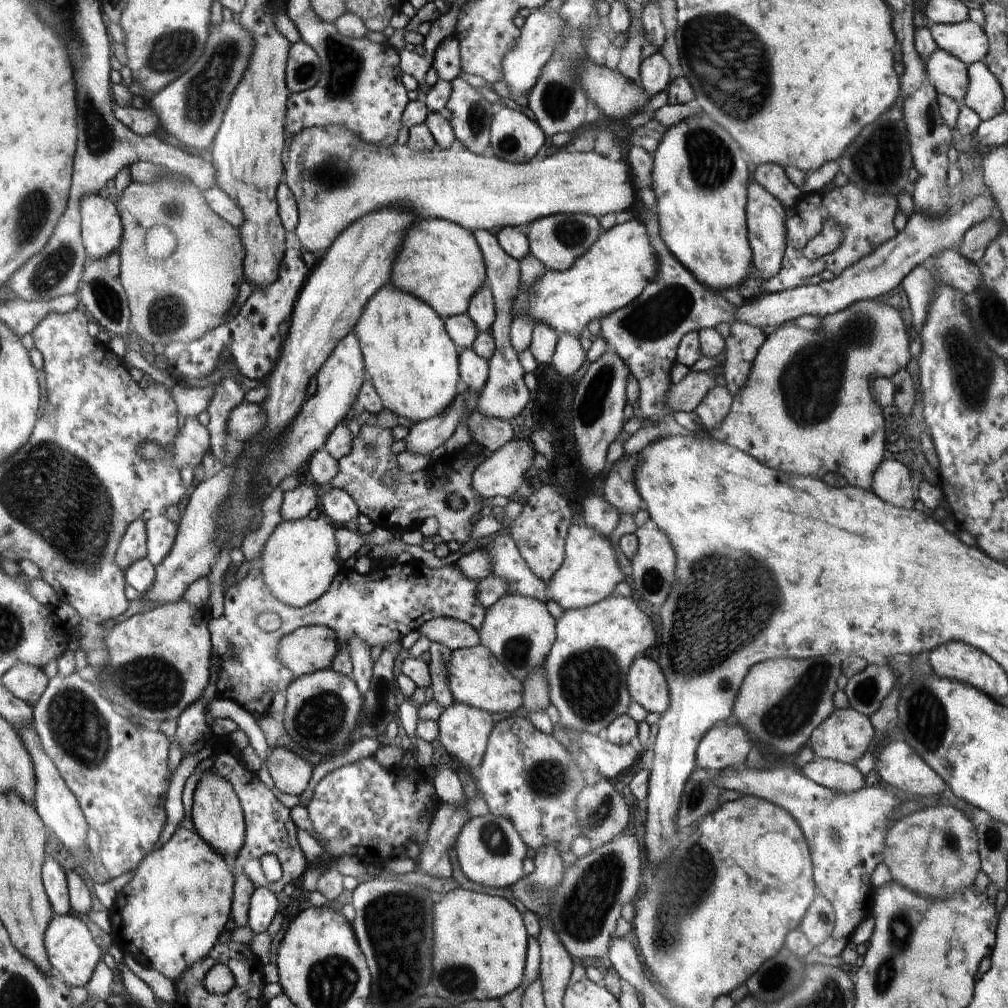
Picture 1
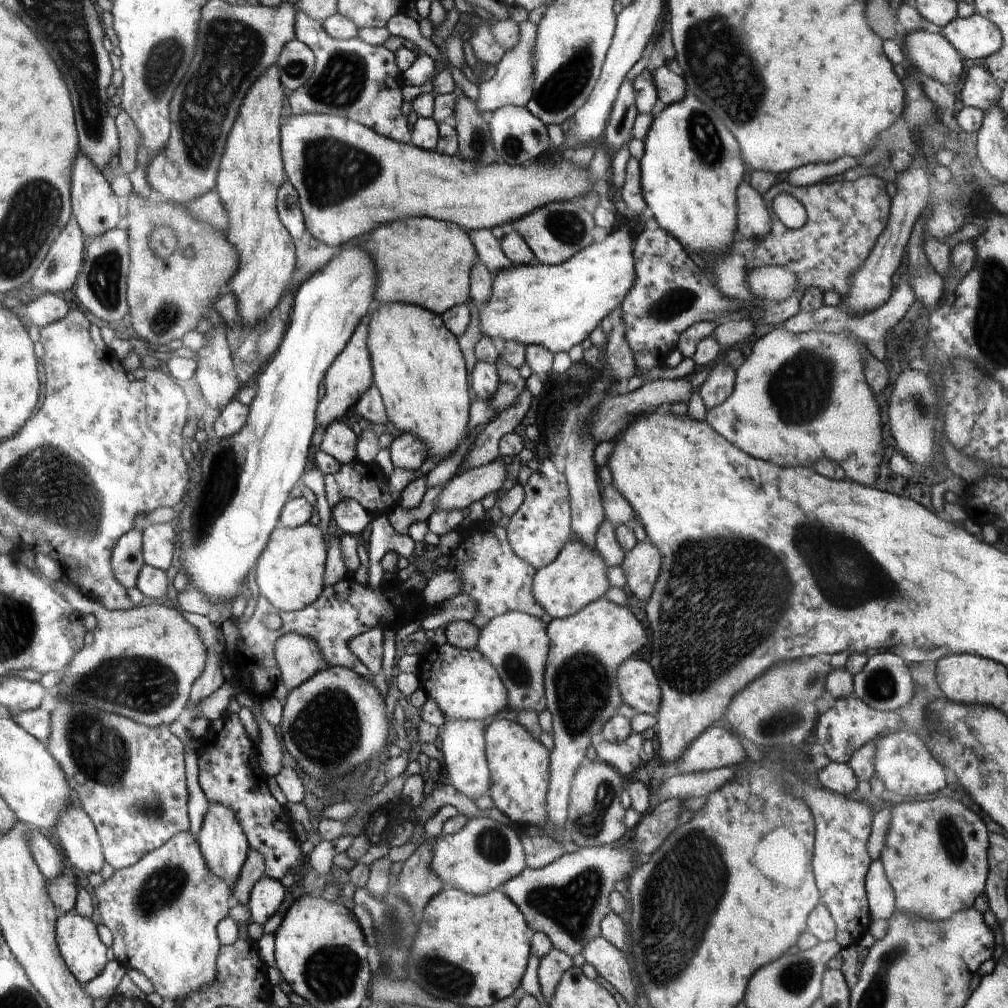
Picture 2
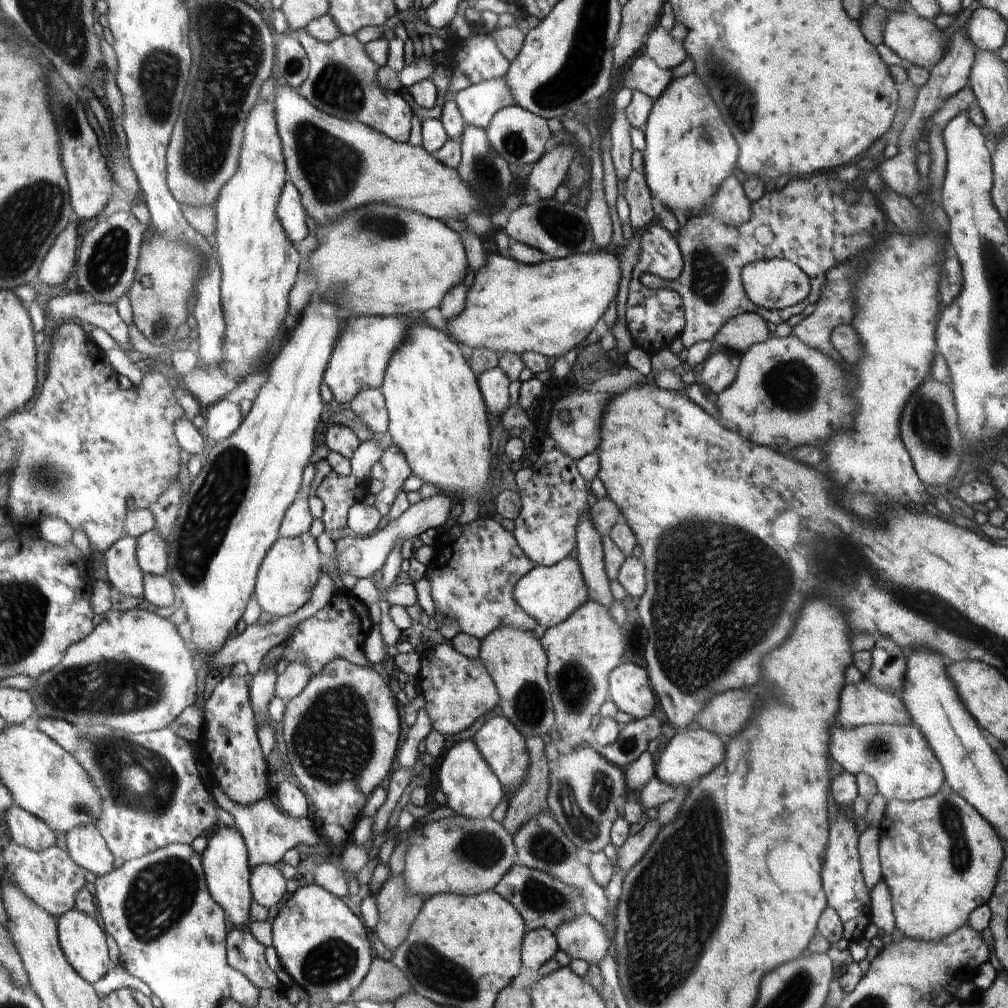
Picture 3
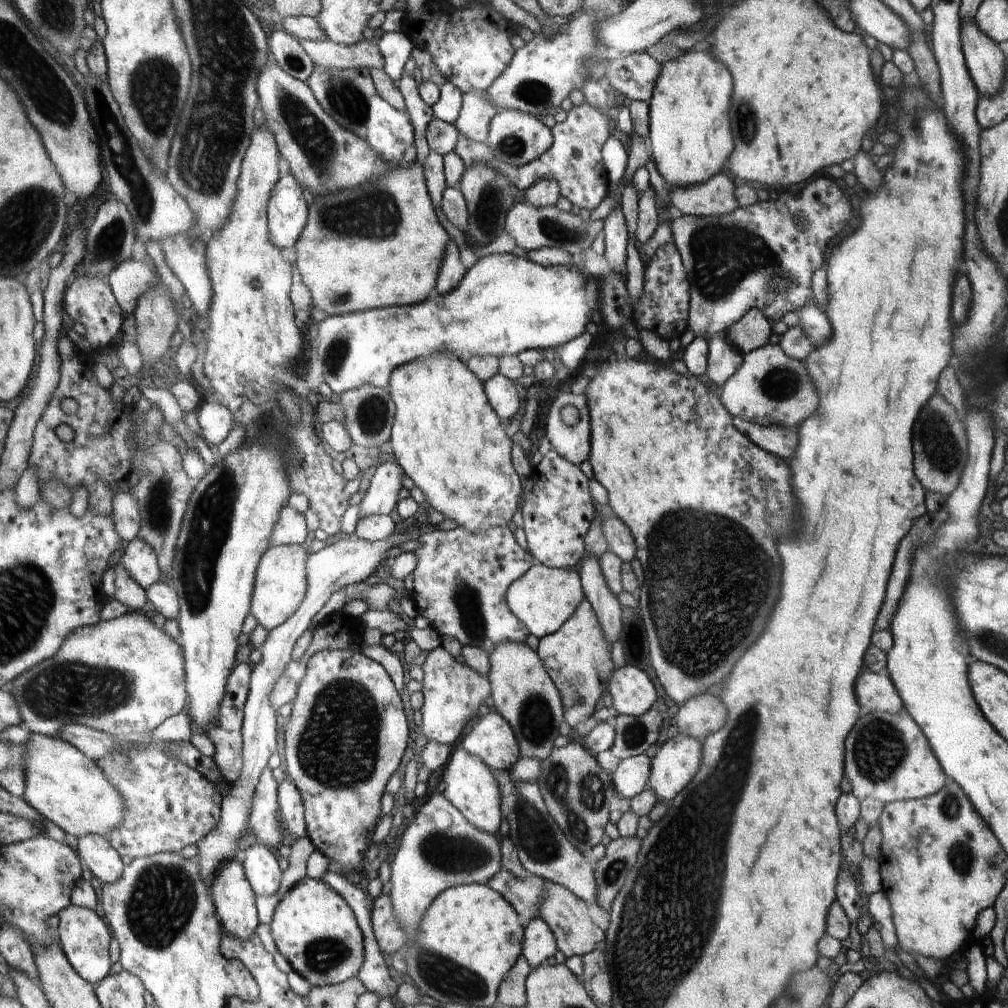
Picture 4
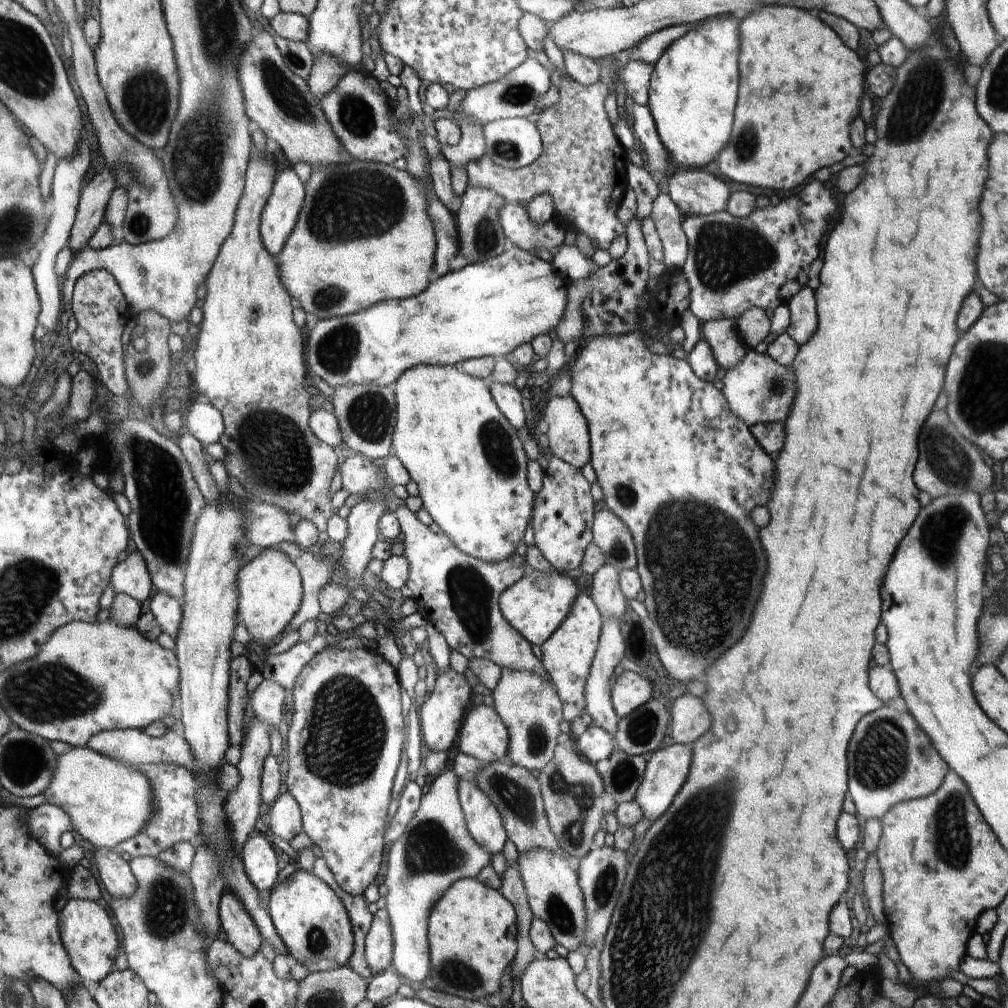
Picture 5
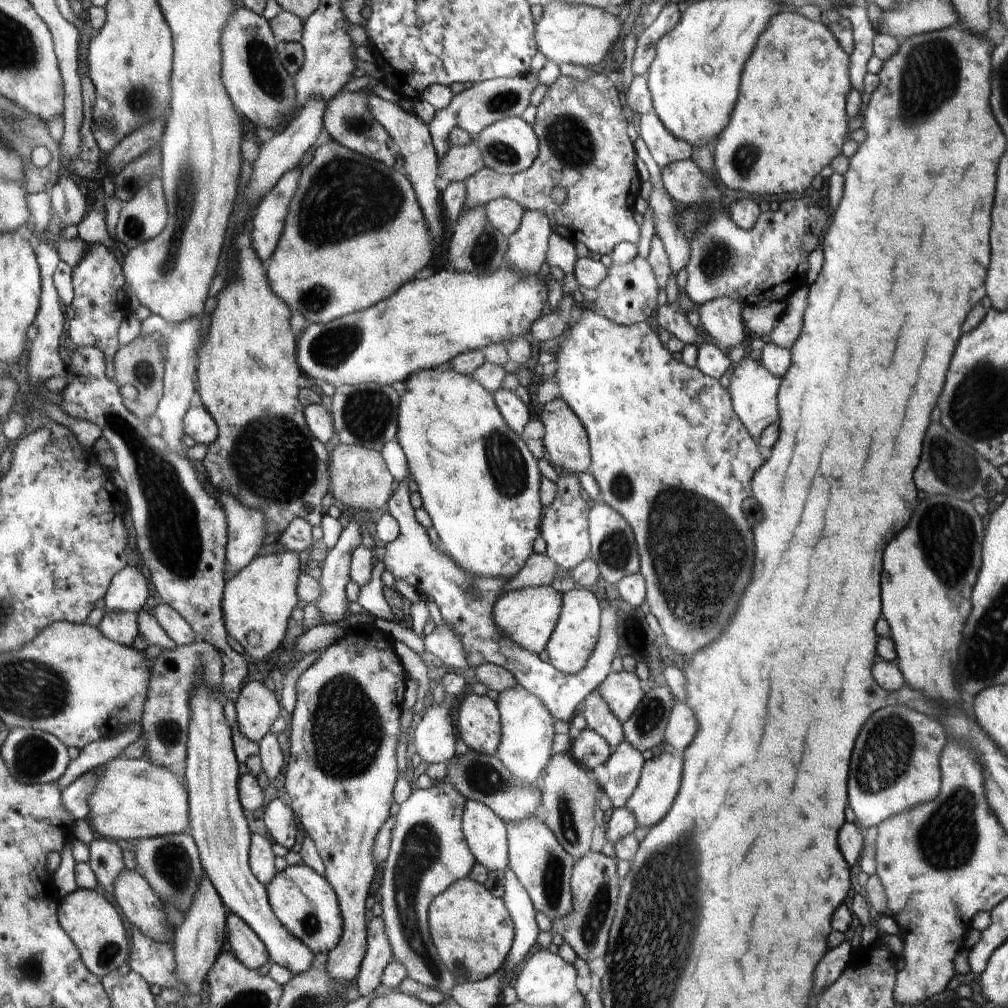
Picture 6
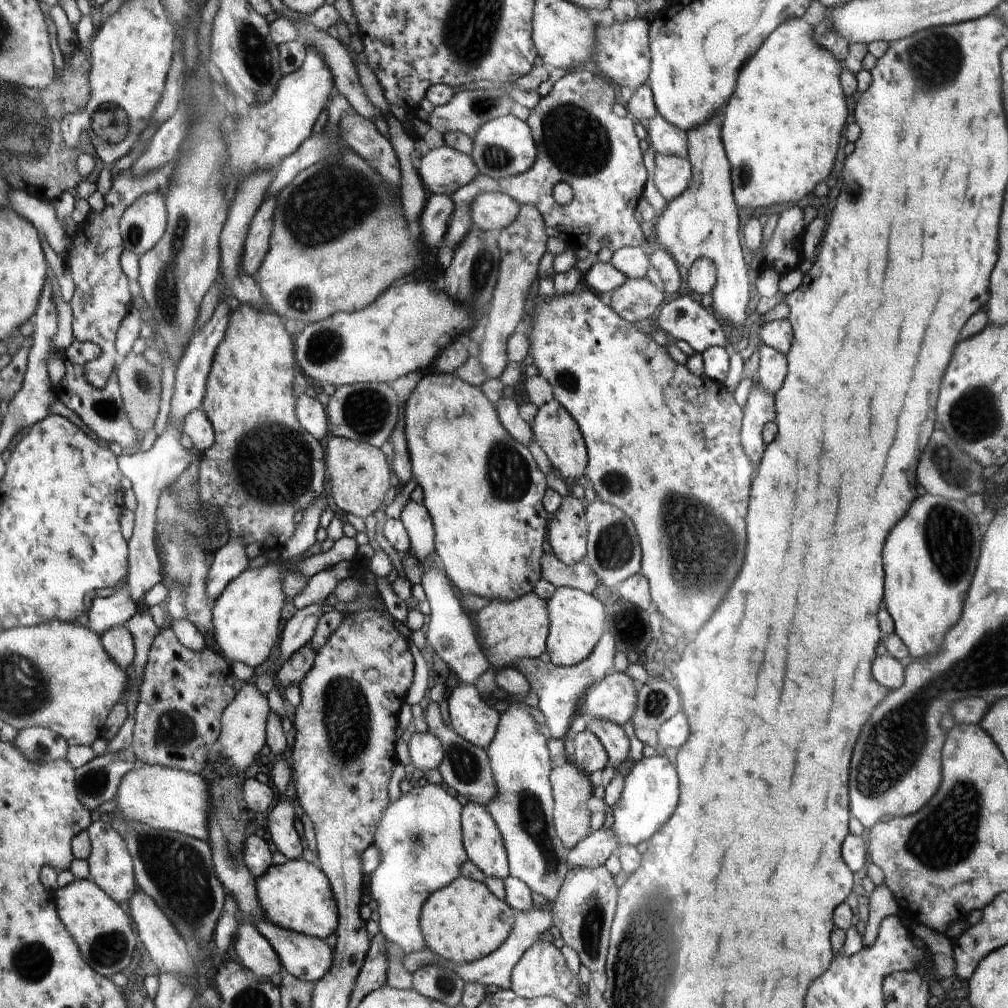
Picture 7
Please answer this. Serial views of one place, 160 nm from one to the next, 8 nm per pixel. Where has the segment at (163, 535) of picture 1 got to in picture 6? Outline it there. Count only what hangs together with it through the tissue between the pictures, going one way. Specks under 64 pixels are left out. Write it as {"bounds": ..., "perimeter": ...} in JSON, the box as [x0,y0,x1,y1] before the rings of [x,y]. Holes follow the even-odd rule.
{"bounds":[105,568,149,612],"perimeter":[[[125,568],[106,592],[105,612],[134,612],[144,608],[149,598],[148,584],[139,568]]]}

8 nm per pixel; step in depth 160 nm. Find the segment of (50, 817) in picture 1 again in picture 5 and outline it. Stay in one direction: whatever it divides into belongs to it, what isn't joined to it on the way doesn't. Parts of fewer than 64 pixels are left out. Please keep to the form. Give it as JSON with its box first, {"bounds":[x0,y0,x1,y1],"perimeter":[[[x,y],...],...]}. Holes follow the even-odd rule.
{"bounds":[93,848,138,898],"perimeter":[[[97,848],[93,853],[97,876],[112,898],[130,898],[138,888],[137,878],[118,850]]]}

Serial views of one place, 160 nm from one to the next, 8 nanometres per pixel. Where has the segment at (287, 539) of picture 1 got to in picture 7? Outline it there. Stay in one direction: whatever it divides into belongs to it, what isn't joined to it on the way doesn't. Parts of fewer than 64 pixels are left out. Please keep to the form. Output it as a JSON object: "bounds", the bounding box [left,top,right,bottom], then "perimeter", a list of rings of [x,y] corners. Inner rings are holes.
{"bounds":[213,490,331,668],"perimeter":[[[327,490],[322,492],[320,496],[316,496],[306,508],[304,508],[304,518],[298,522],[297,534],[293,536],[293,540],[286,548],[286,552],[282,552],[282,560],[294,560],[301,558],[302,554],[314,546],[316,533],[319,529],[319,522],[322,512],[326,506],[331,505],[330,492]],[[269,563],[260,568],[250,568],[233,581],[215,600],[213,608],[214,640],[230,664],[242,662],[252,668],[262,665],[270,656],[280,636],[280,620],[284,606],[282,580],[288,570],[283,563]]]}

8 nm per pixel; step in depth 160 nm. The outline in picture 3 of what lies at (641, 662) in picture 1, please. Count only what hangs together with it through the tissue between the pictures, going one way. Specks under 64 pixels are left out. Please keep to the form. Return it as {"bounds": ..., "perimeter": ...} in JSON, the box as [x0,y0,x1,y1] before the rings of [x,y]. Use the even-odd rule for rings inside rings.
{"bounds":[609,663,656,719],"perimeter":[[[622,663],[609,676],[610,698],[618,710],[634,716],[635,719],[650,717],[656,706],[652,692],[652,681],[644,668],[634,663]]]}

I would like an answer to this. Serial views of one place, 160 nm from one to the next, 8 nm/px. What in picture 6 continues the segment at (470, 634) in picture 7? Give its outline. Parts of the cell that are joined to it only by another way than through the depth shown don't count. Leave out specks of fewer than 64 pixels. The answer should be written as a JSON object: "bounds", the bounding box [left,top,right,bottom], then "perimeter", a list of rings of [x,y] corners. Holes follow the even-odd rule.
{"bounds":[424,620,473,673],"perimeter":[[[442,620],[441,624],[424,638],[424,647],[427,652],[435,654],[447,668],[452,667],[457,673],[473,667],[461,637],[446,620]]]}

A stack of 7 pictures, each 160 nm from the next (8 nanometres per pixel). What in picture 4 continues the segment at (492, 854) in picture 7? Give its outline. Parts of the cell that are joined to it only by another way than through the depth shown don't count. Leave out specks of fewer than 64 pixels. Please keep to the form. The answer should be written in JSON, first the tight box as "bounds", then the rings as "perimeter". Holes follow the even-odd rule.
{"bounds":[443,749,504,835],"perimeter":[[[456,749],[449,758],[443,773],[443,796],[450,801],[468,820],[482,832],[491,835],[504,831],[503,812],[501,811],[501,783],[490,773],[490,769],[480,758],[466,752],[466,749]]]}

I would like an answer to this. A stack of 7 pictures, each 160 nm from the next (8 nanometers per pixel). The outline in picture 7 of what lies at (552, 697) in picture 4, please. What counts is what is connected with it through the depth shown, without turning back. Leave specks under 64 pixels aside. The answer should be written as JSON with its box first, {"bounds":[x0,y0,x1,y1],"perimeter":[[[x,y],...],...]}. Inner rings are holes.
{"bounds":[485,703,569,903],"perimeter":[[[525,703],[509,705],[501,713],[496,738],[485,749],[494,784],[498,786],[498,796],[485,808],[504,838],[505,849],[508,850],[509,876],[522,880],[531,893],[540,894],[547,902],[554,903],[565,877],[569,875],[566,864],[568,850],[553,825],[556,802],[552,782],[546,780],[552,766],[546,738],[538,732],[539,727]]]}

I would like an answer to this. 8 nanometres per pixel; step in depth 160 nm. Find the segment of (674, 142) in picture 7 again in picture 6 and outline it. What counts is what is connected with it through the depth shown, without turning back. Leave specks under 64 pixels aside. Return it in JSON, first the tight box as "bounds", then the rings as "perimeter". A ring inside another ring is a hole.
{"bounds":[634,111,693,169],"perimeter":[[[655,111],[634,118],[639,137],[646,143],[660,169],[678,160],[689,160],[693,146],[674,136]]]}

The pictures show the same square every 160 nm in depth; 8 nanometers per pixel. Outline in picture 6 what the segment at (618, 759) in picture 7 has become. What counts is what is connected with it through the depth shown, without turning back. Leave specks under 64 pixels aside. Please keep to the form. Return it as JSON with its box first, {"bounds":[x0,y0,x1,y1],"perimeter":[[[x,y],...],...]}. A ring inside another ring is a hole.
{"bounds":[583,690,625,752],"perimeter":[[[600,690],[594,691],[584,706],[583,714],[588,723],[587,729],[594,730],[598,736],[602,736],[612,752],[616,750],[625,739],[624,725],[610,712]]]}

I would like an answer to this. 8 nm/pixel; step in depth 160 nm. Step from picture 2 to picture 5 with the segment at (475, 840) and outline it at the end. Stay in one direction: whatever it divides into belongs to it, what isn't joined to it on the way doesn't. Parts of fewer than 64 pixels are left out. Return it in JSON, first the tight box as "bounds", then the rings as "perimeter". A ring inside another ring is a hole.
{"bounds":[385,764,492,983],"perimeter":[[[454,764],[429,780],[418,811],[388,854],[385,881],[388,894],[385,898],[393,928],[391,968],[410,982],[428,983],[433,974],[429,916],[436,905],[458,880],[476,879],[476,876],[492,864],[490,853],[470,836],[465,814],[462,814],[461,794],[458,789],[462,777],[455,774],[453,766]]]}

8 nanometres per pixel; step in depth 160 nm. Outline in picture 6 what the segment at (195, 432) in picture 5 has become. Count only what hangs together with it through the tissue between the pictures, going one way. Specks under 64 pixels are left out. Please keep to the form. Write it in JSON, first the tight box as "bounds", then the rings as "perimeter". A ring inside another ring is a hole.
{"bounds":[184,406,218,447],"perimeter":[[[203,406],[190,408],[184,416],[184,431],[196,444],[208,447],[218,437],[218,428]]]}

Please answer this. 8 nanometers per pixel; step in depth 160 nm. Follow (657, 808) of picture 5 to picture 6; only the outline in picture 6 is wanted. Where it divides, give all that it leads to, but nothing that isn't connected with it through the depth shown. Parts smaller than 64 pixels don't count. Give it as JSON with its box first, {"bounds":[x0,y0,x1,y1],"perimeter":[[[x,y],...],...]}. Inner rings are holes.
{"bounds":[624,752,684,829],"perimeter":[[[663,752],[660,756],[644,762],[638,785],[624,804],[626,810],[630,810],[634,814],[637,827],[652,829],[660,820],[665,819],[666,814],[672,808],[672,804],[674,804],[676,794],[678,794],[678,786],[680,786],[680,778],[682,778],[682,766],[684,766],[683,758],[672,756],[668,752]]]}

